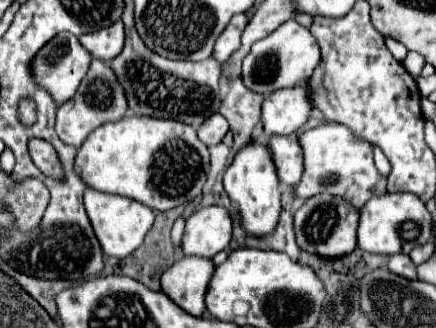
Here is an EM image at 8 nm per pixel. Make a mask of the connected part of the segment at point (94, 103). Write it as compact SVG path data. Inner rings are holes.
M92 59L90 69L86 77L82 79L76 95L58 107L56 113L56 133L58 137L72 147L80 147L88 133L92 133L96 127L108 123L108 121L120 121L126 113L128 105L124 101L124 91L120 89L120 83L116 81L116 75L112 73L110 65L104 61Z

